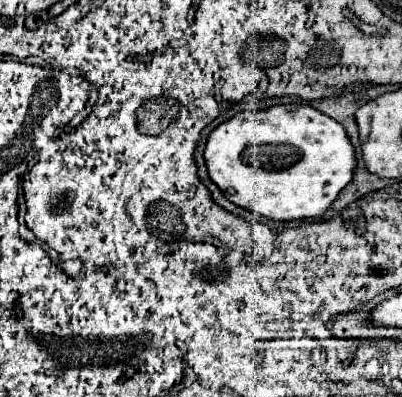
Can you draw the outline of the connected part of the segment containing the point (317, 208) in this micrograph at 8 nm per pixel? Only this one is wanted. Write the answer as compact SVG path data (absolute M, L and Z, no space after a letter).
M285 104L235 114L231 120L219 124L207 138L205 162L211 180L223 190L227 200L273 220L317 218L325 214L339 192L351 182L357 166L355 148L345 126L307 104Z

